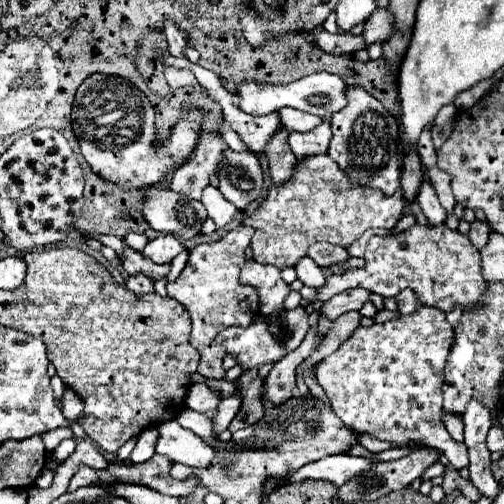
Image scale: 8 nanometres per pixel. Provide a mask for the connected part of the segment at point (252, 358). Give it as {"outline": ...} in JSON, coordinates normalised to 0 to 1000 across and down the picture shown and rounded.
{"outline":[[[520,629],[504,633],[496,649],[448,649],[425,677],[468,708],[468,724],[476,724],[480,736],[548,720],[571,700],[563,677],[536,661],[536,649]]]}

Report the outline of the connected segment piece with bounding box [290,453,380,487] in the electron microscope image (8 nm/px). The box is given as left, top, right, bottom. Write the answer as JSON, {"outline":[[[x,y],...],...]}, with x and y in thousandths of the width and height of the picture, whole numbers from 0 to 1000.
{"outline":[[[655,903],[635,915],[611,919],[607,927],[595,927],[575,942],[575,950],[639,950],[655,954],[663,962],[690,958],[702,942],[714,942],[718,935],[734,935],[742,919],[754,919],[750,911],[738,907],[698,907],[698,903]]]}

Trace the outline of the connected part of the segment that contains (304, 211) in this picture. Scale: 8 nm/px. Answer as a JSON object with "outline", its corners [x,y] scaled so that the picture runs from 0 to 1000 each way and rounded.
{"outline":[[[623,308],[587,323],[571,363],[540,367],[528,399],[504,427],[484,435],[484,446],[508,454],[496,482],[504,518],[563,534],[591,522],[619,482],[651,478],[659,486],[694,490],[726,454],[778,454],[794,431],[798,379],[786,379],[782,391],[766,391],[750,375],[706,371],[651,308]]]}

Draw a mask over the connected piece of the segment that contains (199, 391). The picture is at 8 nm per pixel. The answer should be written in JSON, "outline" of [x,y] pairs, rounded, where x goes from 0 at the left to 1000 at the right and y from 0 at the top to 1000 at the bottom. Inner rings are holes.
{"outline":[[[385,760],[373,768],[369,804],[425,835],[425,815],[433,815],[433,780],[401,760]]]}

